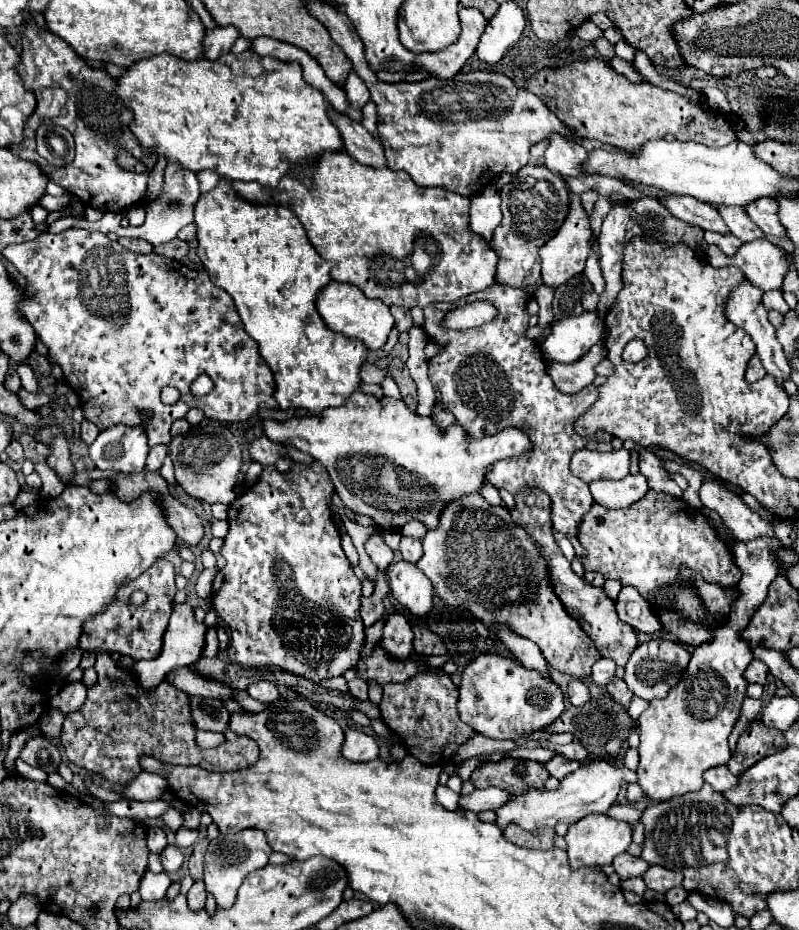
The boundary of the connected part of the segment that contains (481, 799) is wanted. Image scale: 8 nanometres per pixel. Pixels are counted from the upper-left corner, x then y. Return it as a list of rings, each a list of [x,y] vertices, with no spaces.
[[[496,786],[484,788],[484,790],[474,790],[470,796],[460,798],[460,808],[472,810],[472,812],[482,812],[482,810],[494,810],[498,806],[504,806],[514,798],[512,794],[506,794],[504,790],[498,790]]]

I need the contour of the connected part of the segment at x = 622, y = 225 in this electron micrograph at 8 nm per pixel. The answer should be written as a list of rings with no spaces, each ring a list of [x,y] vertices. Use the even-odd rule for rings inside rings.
[[[640,196],[640,198],[626,198],[624,200],[626,206],[614,206],[608,216],[604,218],[604,224],[602,224],[602,234],[600,234],[600,252],[602,252],[602,260],[600,260],[600,268],[602,268],[602,276],[606,280],[606,290],[604,294],[600,296],[600,302],[598,302],[598,312],[606,314],[608,308],[612,306],[616,294],[620,292],[622,288],[622,280],[620,280],[620,274],[622,274],[622,250],[624,246],[636,238],[636,236],[642,236],[646,240],[654,240],[654,242],[660,242],[662,246],[676,246],[676,244],[686,244],[688,248],[692,250],[702,250],[706,246],[704,242],[704,232],[698,230],[696,226],[690,226],[678,218],[674,218],[656,198],[648,198],[648,196]]]

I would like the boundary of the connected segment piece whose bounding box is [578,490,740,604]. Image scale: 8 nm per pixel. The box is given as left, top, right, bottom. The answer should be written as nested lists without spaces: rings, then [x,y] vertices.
[[[654,490],[636,504],[620,510],[592,504],[578,526],[578,540],[588,550],[588,558],[582,560],[586,570],[596,570],[604,574],[604,578],[616,578],[622,586],[638,588],[652,604],[658,586],[672,584],[680,566],[690,566],[692,570],[698,570],[706,582],[722,586],[736,586],[740,578],[740,570],[734,564],[730,550],[718,538],[702,510]]]

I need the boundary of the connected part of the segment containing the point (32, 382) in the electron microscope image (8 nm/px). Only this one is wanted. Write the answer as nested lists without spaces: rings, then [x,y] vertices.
[[[28,364],[18,366],[16,372],[18,372],[20,380],[22,380],[22,388],[24,390],[28,390],[28,392],[36,392],[38,390],[38,378],[34,376],[34,372],[32,372],[32,368]]]

